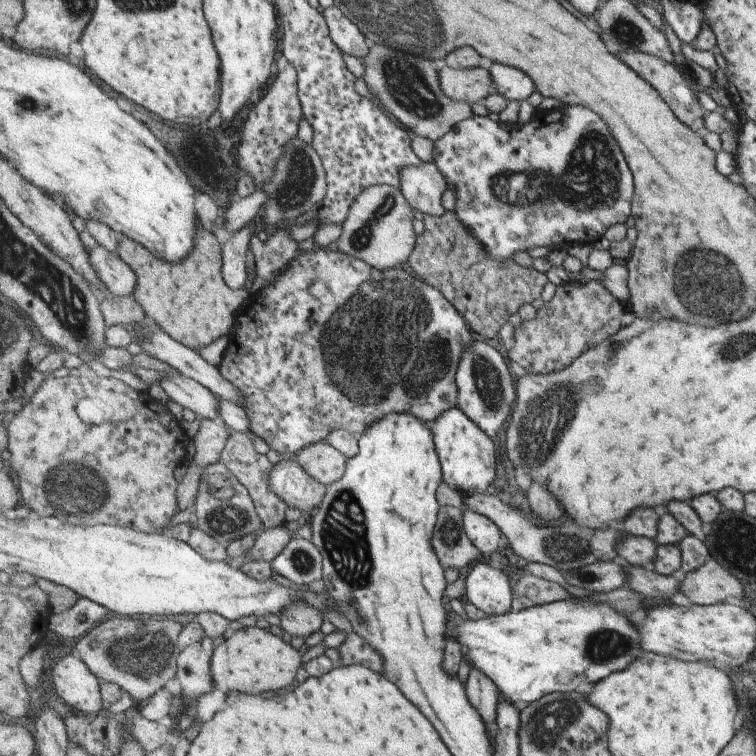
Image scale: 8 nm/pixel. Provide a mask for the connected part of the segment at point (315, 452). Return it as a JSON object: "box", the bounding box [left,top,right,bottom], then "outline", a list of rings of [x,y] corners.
{"box":[296,441,349,488],"outline":[[[327,441],[306,447],[296,459],[303,469],[328,488],[343,478],[349,460]]]}

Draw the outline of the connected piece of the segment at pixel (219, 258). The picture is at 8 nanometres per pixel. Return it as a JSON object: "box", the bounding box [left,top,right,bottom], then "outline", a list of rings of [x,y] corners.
{"box":[118,228,251,350],"outline":[[[197,228],[197,230],[199,232],[195,236],[194,251],[185,260],[175,262],[175,264],[167,262],[167,260],[155,258],[155,252],[152,252],[137,240],[126,235],[121,237],[118,252],[120,257],[137,274],[139,282],[137,282],[137,290],[132,295],[143,306],[147,316],[150,316],[153,319],[153,323],[161,327],[177,342],[193,350],[201,350],[201,348],[213,344],[217,338],[229,336],[240,308],[243,306],[246,298],[251,296],[247,289],[233,290],[227,286],[222,271],[224,265],[222,245],[219,244],[217,236],[211,230],[206,230],[205,228]]]}

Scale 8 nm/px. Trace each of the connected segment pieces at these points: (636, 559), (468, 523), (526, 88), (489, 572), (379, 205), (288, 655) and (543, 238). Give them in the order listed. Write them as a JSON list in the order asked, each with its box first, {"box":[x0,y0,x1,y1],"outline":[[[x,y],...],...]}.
[{"box":[616,535,657,567],"outline":[[[625,535],[616,545],[616,552],[631,565],[652,567],[657,555],[657,542],[648,537]]]},{"box":[464,507,504,556],"outline":[[[465,507],[464,524],[467,535],[474,546],[485,556],[493,555],[500,550],[504,535],[499,526],[487,516]]]},{"box":[491,63,535,101],"outline":[[[494,63],[491,68],[494,90],[499,91],[507,100],[526,101],[535,92],[535,82],[523,70]]]},{"box":[463,560,515,615],"outline":[[[482,560],[471,566],[465,577],[466,594],[463,599],[487,615],[510,613],[515,584],[509,583],[509,573],[503,573]]]},{"box":[336,185,418,272],"outline":[[[377,185],[367,188],[351,206],[350,215],[343,223],[343,234],[336,248],[385,272],[405,264],[415,250],[418,236],[413,228],[413,210],[400,188]]]},{"box":[210,626,303,696],"outline":[[[259,626],[243,628],[231,632],[215,646],[210,669],[214,679],[214,690],[219,690],[227,696],[231,692],[253,695],[279,692],[295,682],[301,662],[303,660],[299,650],[295,650],[282,638],[272,636],[271,632]]]},{"box":[435,106,633,260],"outline":[[[567,106],[565,110],[552,109],[549,112],[538,113],[531,122],[521,124],[521,128],[515,128],[515,130],[503,128],[489,116],[473,115],[469,120],[464,120],[457,127],[451,128],[451,132],[447,132],[447,136],[443,136],[441,140],[435,142],[435,155],[435,163],[445,174],[448,188],[457,194],[457,210],[454,211],[457,212],[459,220],[463,220],[467,230],[483,244],[483,248],[487,248],[487,254],[494,260],[513,260],[515,254],[537,248],[537,246],[545,246],[549,250],[565,248],[573,243],[591,246],[599,238],[605,237],[610,228],[617,224],[625,224],[627,218],[632,216],[633,172],[625,160],[625,154],[623,154],[619,142],[615,140],[611,128],[607,126],[607,122],[597,112],[593,112],[591,108],[585,108],[585,106]]]}]

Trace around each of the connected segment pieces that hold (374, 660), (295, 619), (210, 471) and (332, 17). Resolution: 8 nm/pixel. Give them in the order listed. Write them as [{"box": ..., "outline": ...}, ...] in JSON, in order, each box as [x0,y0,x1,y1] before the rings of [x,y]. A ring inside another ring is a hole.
[{"box":[338,631,385,673],"outline":[[[356,631],[347,632],[346,639],[340,644],[338,652],[341,657],[339,663],[344,666],[361,664],[379,673],[385,671],[383,656]]]},{"box":[280,603,324,639],"outline":[[[306,603],[292,605],[280,614],[281,628],[291,637],[305,639],[320,632],[324,614]]]},{"box":[193,461,265,545],"outline":[[[222,461],[204,471],[193,517],[195,526],[224,545],[248,535],[260,534],[265,529],[251,494]]]},{"box":[324,6,371,60],"outline":[[[339,6],[326,8],[324,16],[330,28],[331,38],[339,45],[342,52],[360,60],[369,56],[371,47],[369,39],[343,14],[343,10]]]}]

